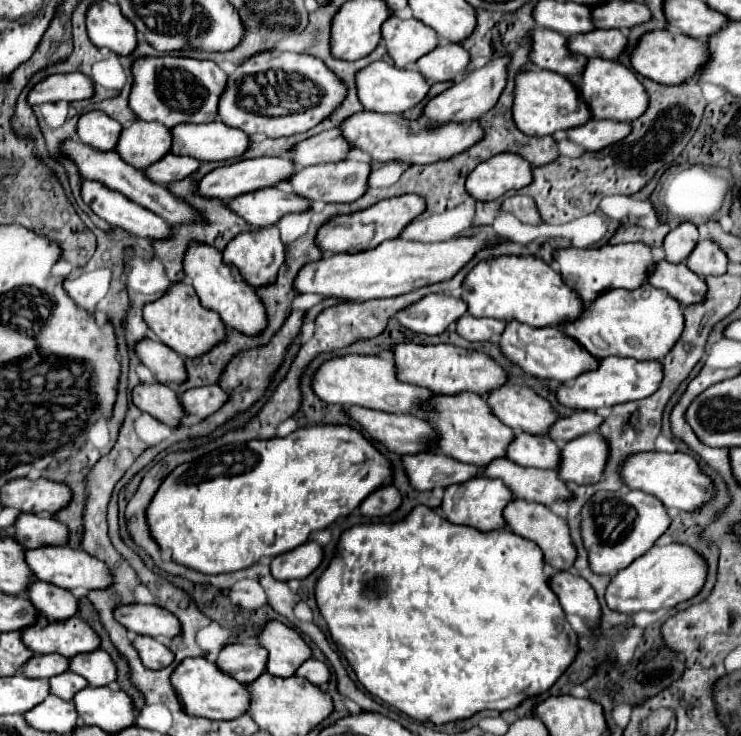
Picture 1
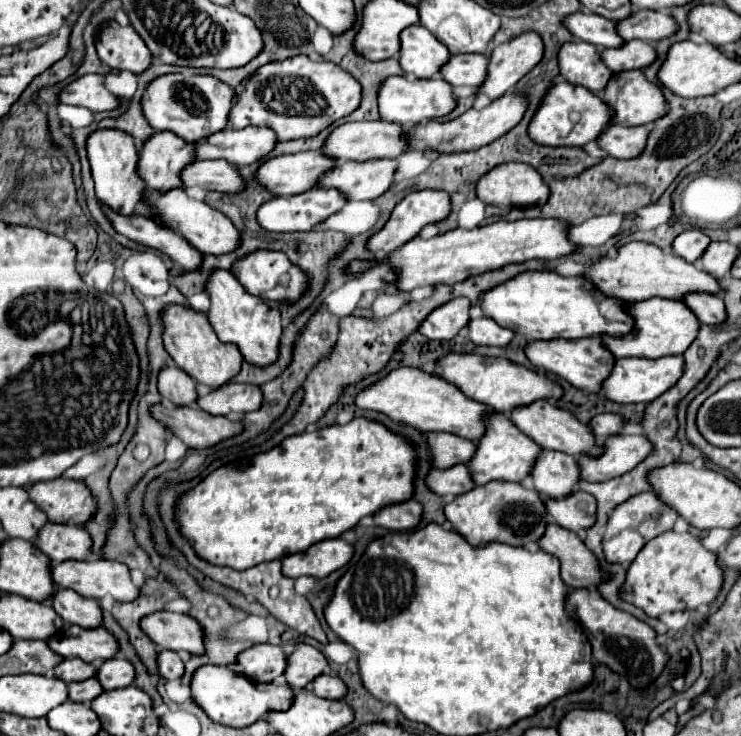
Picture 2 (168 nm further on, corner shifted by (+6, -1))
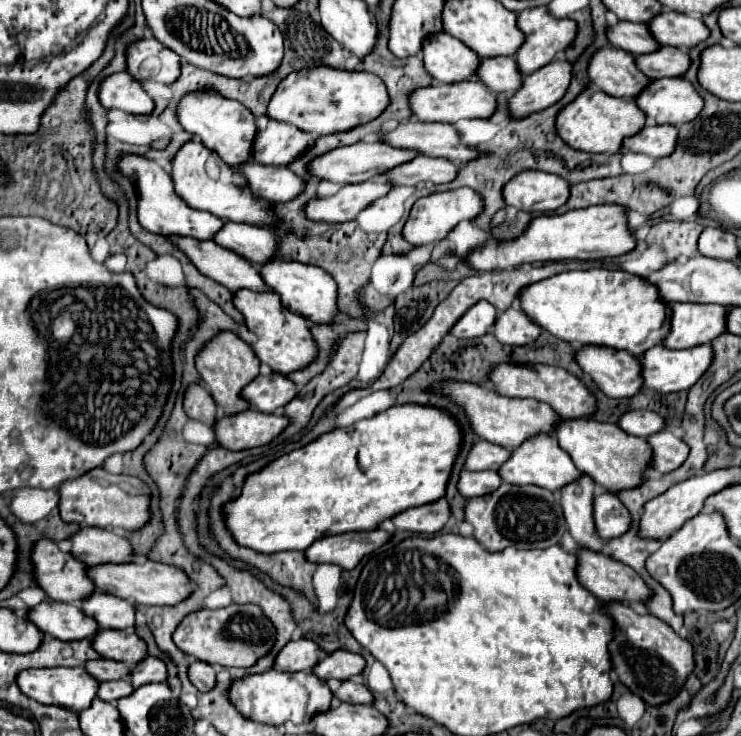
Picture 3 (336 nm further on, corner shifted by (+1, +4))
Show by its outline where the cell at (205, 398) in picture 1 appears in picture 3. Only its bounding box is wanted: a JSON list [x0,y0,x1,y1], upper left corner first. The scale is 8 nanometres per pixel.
[244,372,296,412]

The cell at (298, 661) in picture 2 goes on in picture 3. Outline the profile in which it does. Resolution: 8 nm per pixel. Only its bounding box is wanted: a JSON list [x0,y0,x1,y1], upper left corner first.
[314,650,366,682]

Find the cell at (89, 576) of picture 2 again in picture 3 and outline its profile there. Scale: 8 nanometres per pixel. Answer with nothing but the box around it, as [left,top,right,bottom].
[88,560,196,606]

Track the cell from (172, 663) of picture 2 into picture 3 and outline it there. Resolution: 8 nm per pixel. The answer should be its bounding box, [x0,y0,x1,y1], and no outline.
[188,660,216,692]

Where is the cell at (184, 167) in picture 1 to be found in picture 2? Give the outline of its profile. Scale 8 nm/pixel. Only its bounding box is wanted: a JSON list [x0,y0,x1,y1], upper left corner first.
[179,159,245,202]

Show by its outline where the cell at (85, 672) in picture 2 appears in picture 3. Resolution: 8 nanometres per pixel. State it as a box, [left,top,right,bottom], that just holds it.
[84,658,130,682]

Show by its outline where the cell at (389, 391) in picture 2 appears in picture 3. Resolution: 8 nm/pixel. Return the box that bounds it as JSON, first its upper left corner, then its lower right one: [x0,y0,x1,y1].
[434,382,560,450]

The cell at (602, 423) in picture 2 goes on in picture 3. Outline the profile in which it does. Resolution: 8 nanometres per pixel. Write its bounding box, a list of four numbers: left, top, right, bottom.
[618,410,666,438]

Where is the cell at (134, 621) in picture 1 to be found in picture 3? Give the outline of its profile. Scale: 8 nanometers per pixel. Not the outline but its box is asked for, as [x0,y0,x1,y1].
[174,604,276,668]

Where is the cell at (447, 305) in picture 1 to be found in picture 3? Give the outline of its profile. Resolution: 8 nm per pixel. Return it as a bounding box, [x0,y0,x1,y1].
[450,302,496,338]

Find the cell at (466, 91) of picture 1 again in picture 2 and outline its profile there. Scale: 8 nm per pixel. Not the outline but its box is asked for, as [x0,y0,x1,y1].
[477,33,543,101]

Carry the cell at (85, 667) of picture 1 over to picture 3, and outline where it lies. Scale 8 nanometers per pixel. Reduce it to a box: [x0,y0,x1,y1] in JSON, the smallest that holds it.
[132,656,168,688]

